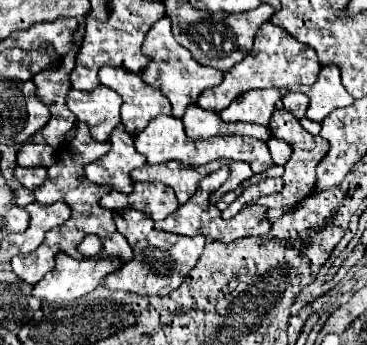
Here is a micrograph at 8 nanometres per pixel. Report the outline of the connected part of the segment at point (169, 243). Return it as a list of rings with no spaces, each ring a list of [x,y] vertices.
[[[121,209],[121,211],[115,211],[113,215],[115,215],[119,233],[129,241],[133,249],[133,259],[125,263],[119,271],[113,271],[111,275],[107,275],[103,285],[109,289],[119,289],[127,293],[145,295],[145,297],[169,295],[173,289],[177,289],[187,277],[187,273],[195,267],[203,251],[205,237],[203,235],[183,237],[183,235],[171,235],[165,231],[157,231],[153,227],[153,219],[135,209]]]

